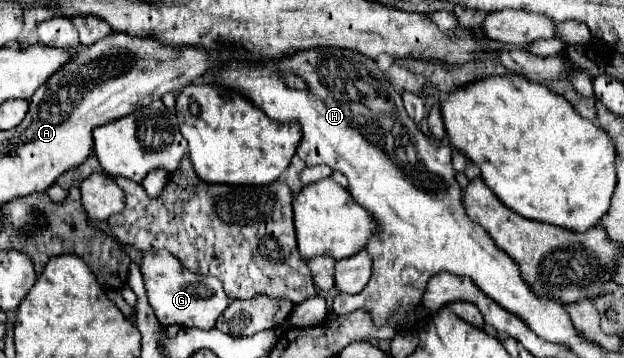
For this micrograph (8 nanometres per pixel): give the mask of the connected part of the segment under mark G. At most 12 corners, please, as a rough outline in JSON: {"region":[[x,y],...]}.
{"region":[[145,252],[141,274],[163,326],[211,330],[229,306],[215,276],[171,252]]}

